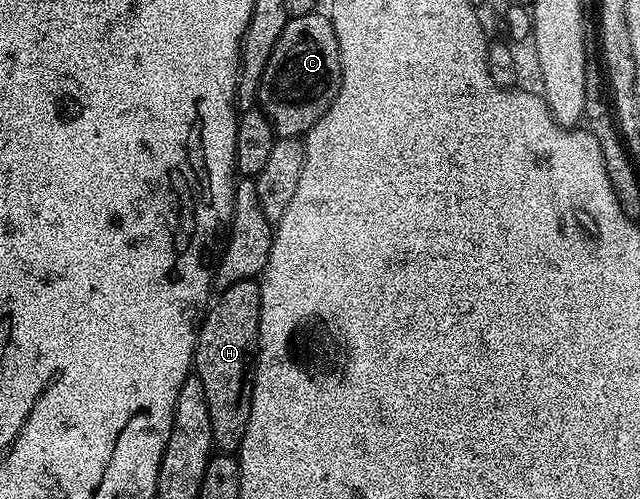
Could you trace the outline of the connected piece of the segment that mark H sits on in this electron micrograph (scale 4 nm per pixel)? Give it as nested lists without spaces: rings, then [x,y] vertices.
[[[242,280],[233,282],[233,286],[222,289],[214,297],[199,326],[193,372],[201,378],[201,386],[205,386],[211,438],[214,447],[223,454],[238,453],[241,438],[245,438],[245,426],[249,426],[255,385],[255,361],[259,350],[260,314],[259,280]]]

